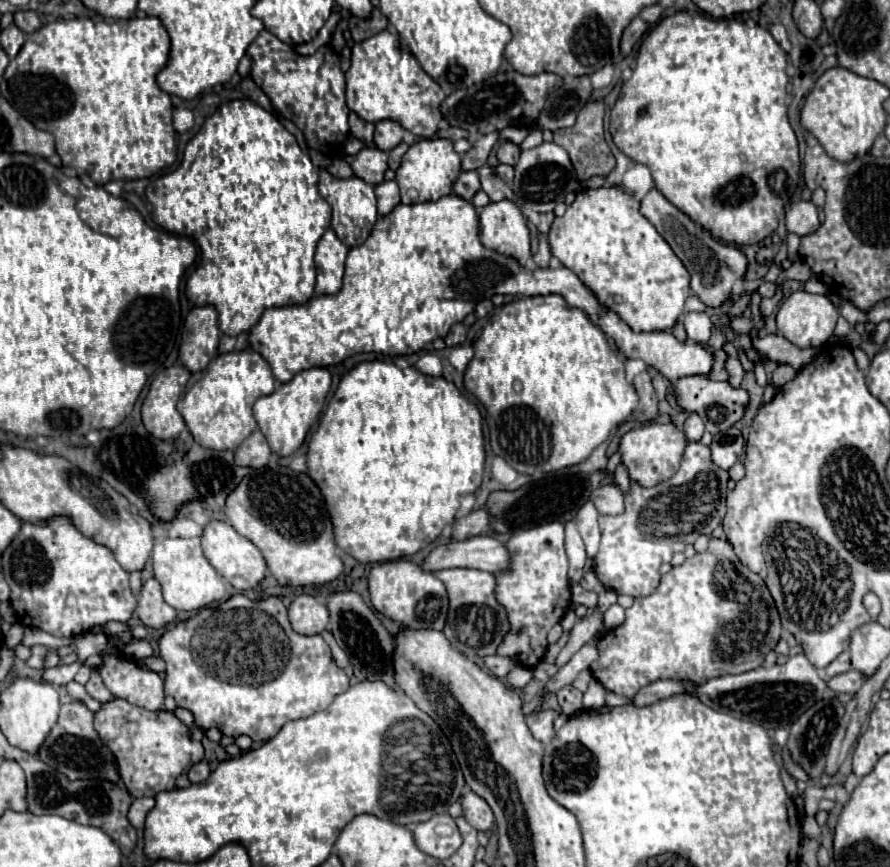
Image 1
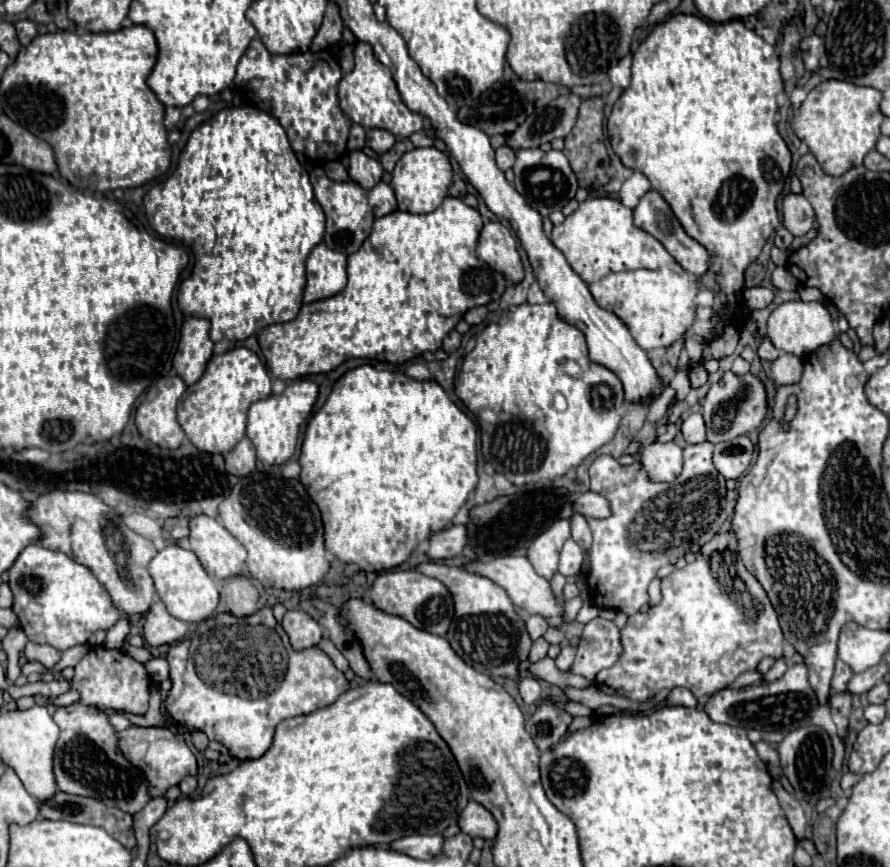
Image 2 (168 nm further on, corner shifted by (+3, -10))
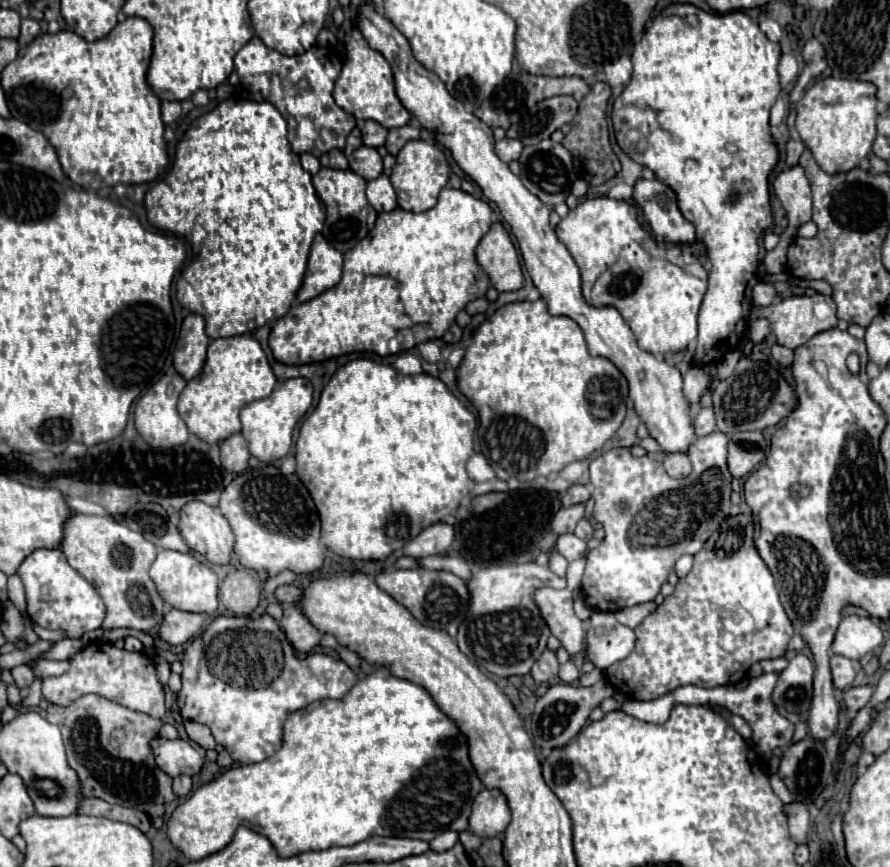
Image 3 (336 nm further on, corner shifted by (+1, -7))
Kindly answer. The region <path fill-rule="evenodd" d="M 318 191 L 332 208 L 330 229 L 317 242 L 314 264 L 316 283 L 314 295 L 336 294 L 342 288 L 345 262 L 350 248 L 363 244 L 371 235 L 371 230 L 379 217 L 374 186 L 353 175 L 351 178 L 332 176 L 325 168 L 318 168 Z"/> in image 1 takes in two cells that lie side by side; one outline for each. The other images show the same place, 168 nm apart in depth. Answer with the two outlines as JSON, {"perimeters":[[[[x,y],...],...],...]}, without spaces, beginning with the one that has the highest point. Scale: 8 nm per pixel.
{"perimeters":[[[[318,168],[318,191],[332,208],[330,229],[335,231],[335,235],[347,248],[354,248],[363,244],[367,237],[371,235],[371,230],[379,217],[376,206],[376,196],[374,186],[360,180],[353,175],[351,178],[338,178],[332,176],[325,168]]],[[[327,229],[317,242],[314,264],[316,283],[314,295],[336,294],[342,288],[345,262],[350,248],[335,235],[335,231]]]]}

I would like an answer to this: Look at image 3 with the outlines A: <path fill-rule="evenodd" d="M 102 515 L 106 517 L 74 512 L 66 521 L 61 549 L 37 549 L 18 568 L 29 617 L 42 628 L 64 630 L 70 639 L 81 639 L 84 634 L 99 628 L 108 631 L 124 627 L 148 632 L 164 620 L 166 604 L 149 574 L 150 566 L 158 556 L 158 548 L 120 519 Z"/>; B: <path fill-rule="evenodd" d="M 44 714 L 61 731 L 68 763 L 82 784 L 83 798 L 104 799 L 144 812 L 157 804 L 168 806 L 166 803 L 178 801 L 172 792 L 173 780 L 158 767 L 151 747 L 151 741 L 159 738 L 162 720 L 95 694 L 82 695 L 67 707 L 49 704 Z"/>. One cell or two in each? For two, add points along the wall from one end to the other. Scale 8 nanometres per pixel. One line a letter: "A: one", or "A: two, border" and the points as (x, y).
A: two, border (61, 549), (67, 562), (93, 587), (101, 599), (105, 607), (101, 627)
B: one

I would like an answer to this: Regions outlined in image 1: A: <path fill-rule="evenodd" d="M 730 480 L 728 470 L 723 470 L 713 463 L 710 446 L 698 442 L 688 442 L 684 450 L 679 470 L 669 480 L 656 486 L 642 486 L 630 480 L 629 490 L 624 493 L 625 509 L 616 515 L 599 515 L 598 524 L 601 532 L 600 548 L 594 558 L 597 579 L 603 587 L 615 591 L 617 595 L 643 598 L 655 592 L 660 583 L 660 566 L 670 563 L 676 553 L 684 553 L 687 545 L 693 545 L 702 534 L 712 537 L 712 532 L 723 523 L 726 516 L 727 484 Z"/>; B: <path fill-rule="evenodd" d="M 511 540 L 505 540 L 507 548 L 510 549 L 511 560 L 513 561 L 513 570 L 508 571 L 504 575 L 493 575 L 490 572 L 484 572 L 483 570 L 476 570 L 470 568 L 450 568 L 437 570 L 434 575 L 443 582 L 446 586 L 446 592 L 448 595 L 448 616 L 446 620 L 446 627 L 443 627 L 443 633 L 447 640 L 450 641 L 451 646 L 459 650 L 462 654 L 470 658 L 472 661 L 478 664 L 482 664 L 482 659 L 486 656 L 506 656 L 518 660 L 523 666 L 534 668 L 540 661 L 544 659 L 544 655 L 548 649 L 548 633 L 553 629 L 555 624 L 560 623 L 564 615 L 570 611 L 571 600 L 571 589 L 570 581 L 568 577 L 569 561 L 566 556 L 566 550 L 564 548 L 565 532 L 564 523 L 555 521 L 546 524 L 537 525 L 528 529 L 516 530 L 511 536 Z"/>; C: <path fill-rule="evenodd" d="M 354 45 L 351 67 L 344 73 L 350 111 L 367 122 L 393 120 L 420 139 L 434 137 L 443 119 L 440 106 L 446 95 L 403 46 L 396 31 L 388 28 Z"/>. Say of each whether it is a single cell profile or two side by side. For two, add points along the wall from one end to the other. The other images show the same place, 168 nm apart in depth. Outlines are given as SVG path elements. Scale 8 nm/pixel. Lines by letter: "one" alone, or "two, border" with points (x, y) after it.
A: one
B: two, border (496, 575), (495, 596), (504, 607), (510, 625), (496, 653)
C: one

